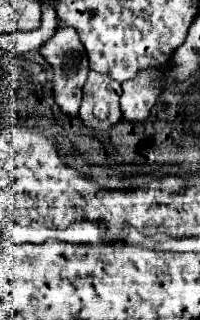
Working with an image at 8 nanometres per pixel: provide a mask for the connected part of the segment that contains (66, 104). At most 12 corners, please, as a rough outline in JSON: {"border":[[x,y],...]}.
{"border":[[59,26],[39,48],[55,70],[59,108],[79,114],[89,74],[73,28]]}

